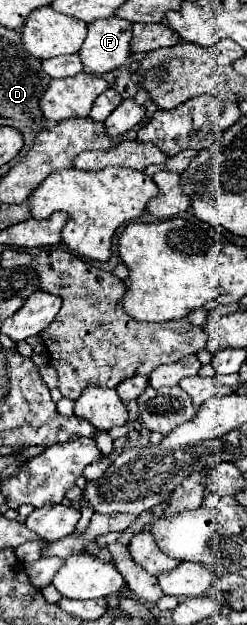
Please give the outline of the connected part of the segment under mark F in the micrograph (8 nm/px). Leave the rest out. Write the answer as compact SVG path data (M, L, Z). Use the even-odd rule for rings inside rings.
M119 17L89 23L89 35L79 51L87 73L103 75L123 67L131 55L133 31L129 21Z

